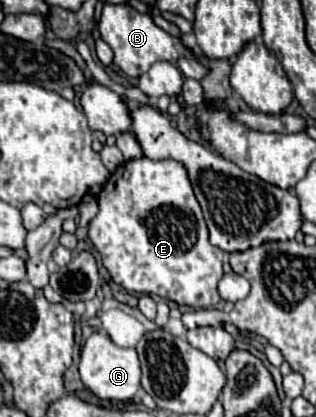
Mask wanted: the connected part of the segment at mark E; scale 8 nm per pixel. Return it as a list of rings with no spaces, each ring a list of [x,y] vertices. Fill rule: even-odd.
[[[137,158],[123,162],[103,184],[97,194],[99,212],[89,222],[89,240],[99,250],[103,266],[111,274],[113,282],[127,292],[157,294],[165,300],[173,300],[179,306],[213,308],[219,302],[217,282],[223,276],[223,250],[211,246],[209,230],[203,220],[199,202],[193,194],[187,170],[175,160],[153,162],[149,158]]]

